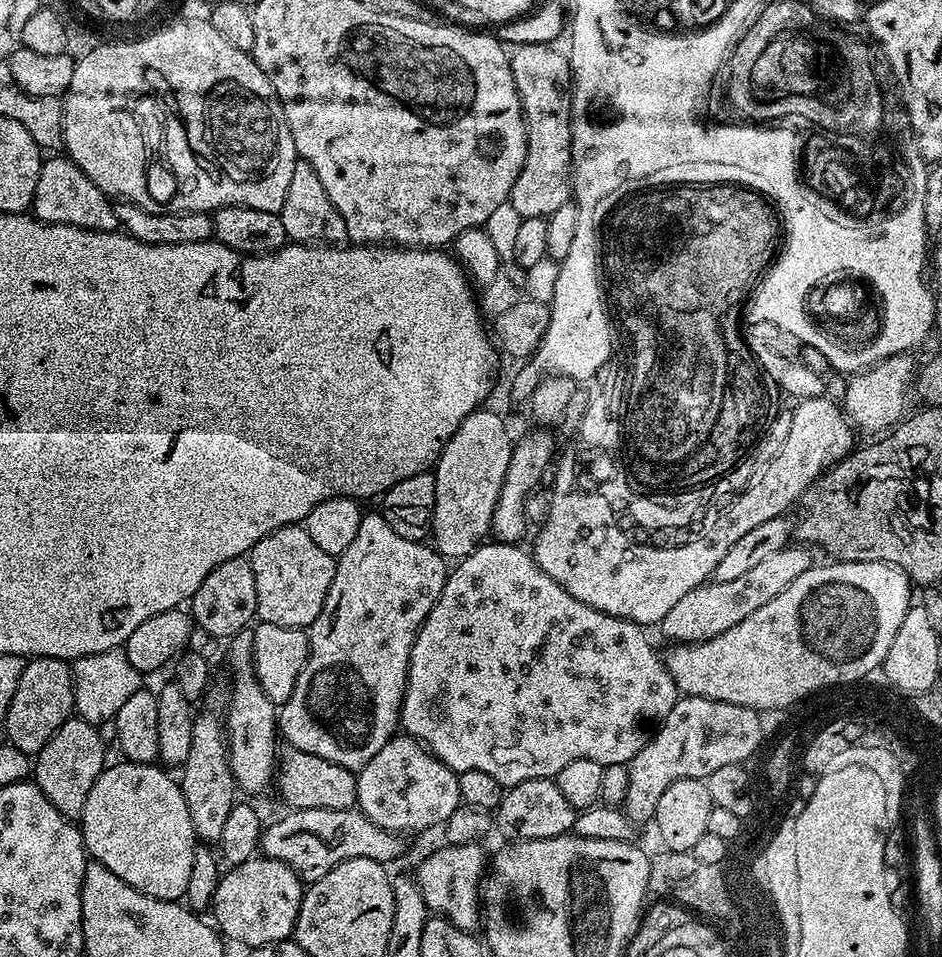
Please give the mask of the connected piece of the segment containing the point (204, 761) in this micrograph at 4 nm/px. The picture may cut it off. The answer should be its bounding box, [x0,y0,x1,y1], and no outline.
[178,712,238,841]

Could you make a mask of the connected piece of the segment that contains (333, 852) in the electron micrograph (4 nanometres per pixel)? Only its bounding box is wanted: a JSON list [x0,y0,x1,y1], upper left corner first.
[260,808,404,882]

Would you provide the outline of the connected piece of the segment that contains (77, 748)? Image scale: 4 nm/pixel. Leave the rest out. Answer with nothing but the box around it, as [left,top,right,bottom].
[34,718,106,817]

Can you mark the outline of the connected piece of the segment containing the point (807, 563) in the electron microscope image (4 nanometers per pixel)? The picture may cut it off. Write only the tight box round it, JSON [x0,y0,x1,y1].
[658,546,813,644]

